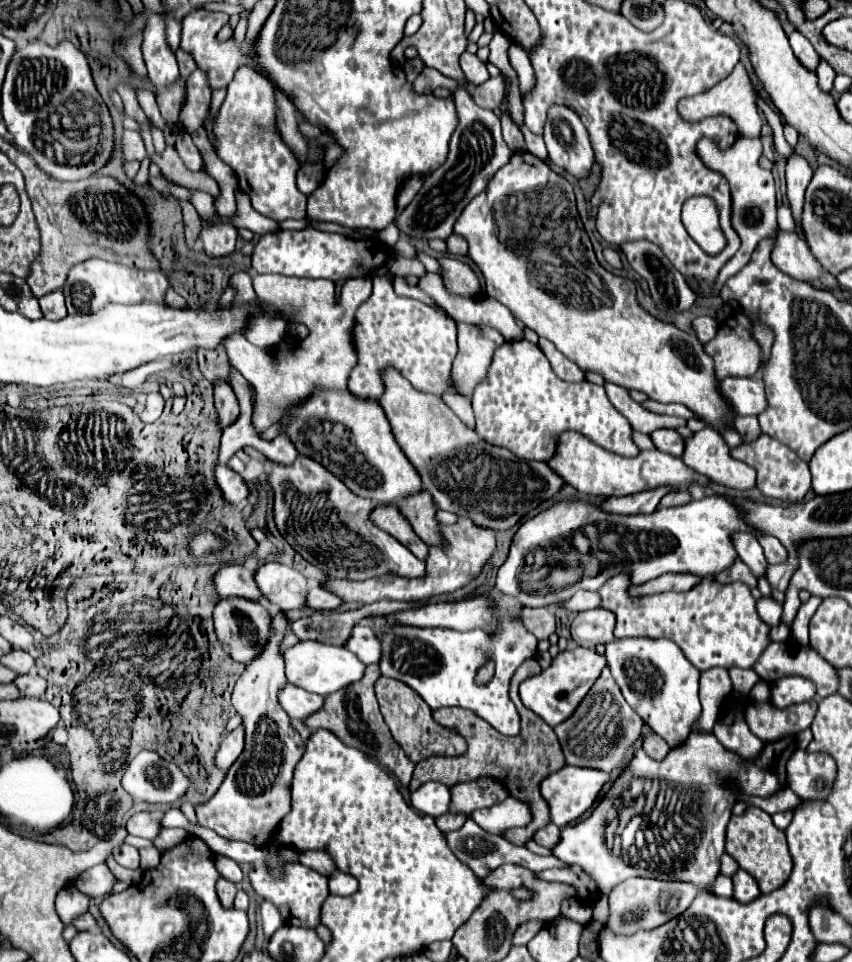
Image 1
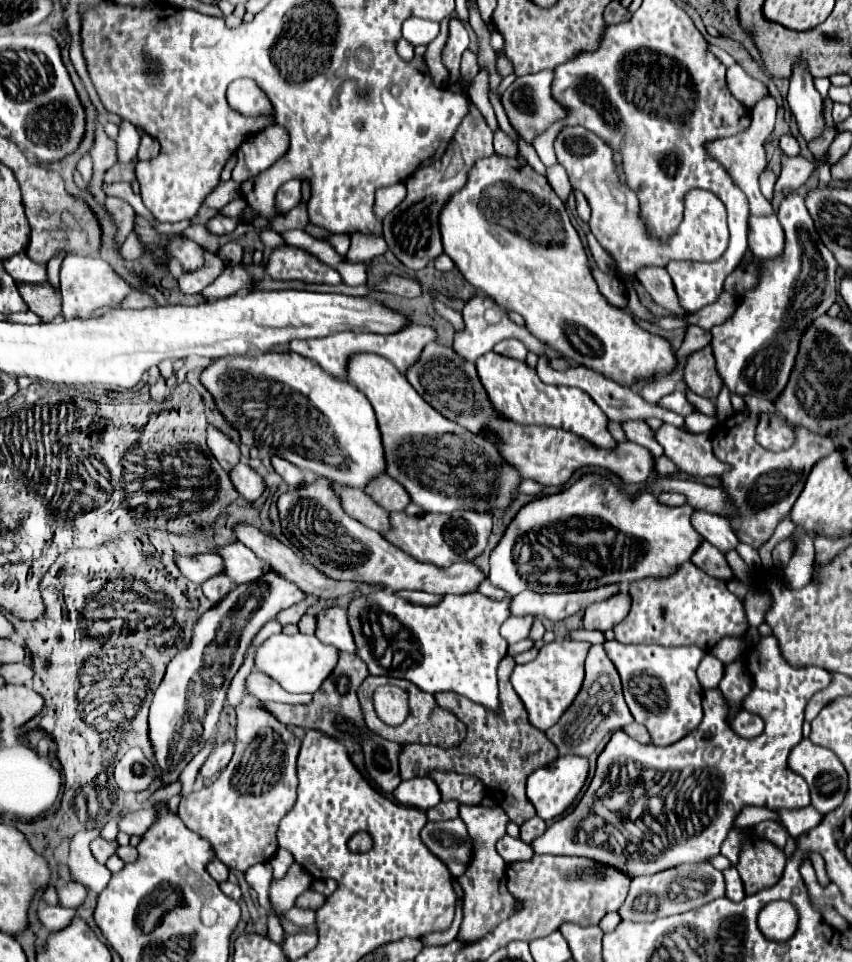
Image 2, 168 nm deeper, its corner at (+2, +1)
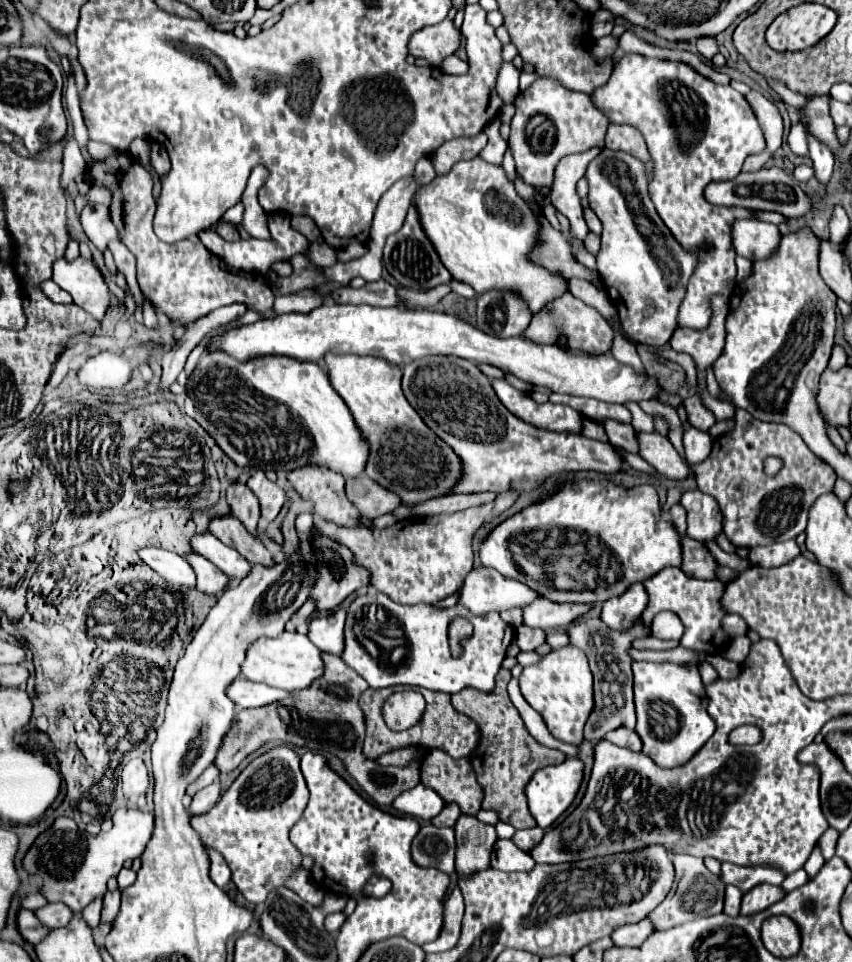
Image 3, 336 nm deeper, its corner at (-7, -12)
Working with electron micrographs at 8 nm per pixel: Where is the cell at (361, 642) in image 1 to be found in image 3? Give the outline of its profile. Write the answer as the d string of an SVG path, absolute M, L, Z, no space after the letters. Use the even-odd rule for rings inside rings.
M339 606L337 610L311 618L307 638L319 650L339 656L343 650L343 626L345 626L345 608Z

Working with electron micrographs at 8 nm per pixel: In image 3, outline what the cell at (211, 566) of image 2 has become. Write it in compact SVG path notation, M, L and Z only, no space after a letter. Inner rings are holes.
M141 548L139 558L167 582L187 588L195 586L195 572L191 570L191 566L187 566L187 562L183 562L179 554L163 548Z

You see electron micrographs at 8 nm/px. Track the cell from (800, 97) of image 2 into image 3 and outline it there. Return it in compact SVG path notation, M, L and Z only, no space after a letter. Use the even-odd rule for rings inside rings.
M809 136L809 158L813 160L815 178L823 186L827 186L829 180L831 180L831 174L833 174L835 160L831 158L831 152L821 142L815 142L815 138L811 138L811 136Z

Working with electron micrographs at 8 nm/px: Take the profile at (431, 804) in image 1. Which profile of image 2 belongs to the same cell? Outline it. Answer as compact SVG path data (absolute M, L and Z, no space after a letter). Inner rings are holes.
M414 777L410 781L402 781L394 791L398 803L428 811L440 803L440 789L430 777Z

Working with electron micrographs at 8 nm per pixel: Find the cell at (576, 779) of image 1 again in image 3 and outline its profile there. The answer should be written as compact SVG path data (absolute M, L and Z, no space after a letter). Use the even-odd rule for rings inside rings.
M567 758L561 764L555 766L547 766L535 772L535 776L529 780L527 788L525 788L525 796L529 802L529 810L537 822L537 826L541 828L549 828L553 824L555 818L559 818L569 804L573 802L579 786L583 780L583 762L579 758Z

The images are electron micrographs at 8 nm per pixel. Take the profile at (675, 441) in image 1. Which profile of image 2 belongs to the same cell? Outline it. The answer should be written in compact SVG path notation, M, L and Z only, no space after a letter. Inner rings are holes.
M626 421L626 423L622 423L622 427L624 427L624 431L626 431L630 441L650 449L654 453L654 457L662 457L664 455L662 445L654 437L654 429L650 429L650 425L646 421Z

